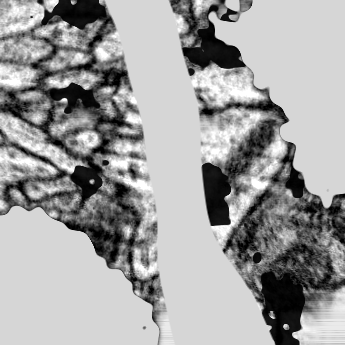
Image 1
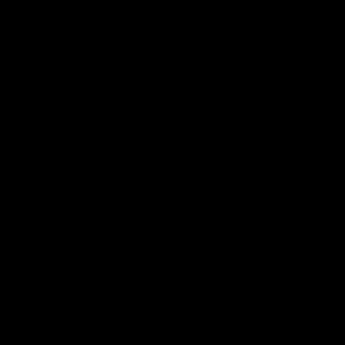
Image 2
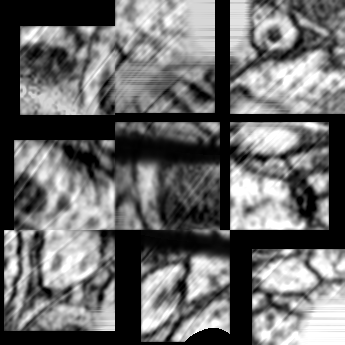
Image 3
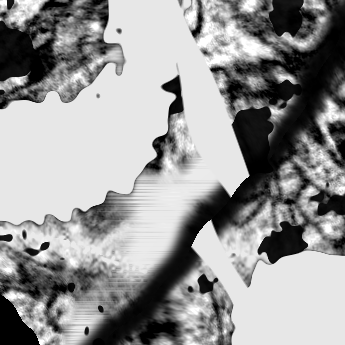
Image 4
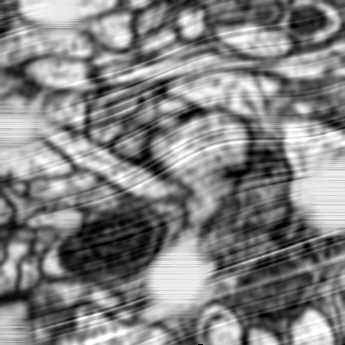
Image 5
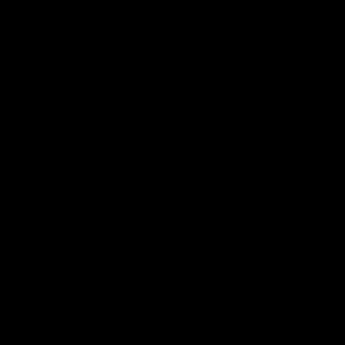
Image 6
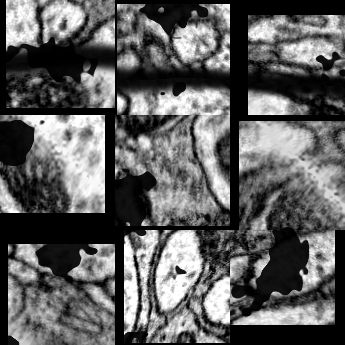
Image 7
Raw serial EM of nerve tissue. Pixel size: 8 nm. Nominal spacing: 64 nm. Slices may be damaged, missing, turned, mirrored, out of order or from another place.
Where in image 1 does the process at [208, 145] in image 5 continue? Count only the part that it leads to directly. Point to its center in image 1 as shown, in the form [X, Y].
[224, 164]

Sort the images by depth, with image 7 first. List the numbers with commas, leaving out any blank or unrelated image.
7, 3, 4, 1, 5

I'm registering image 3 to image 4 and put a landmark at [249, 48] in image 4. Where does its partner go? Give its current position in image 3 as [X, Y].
[295, 80]

